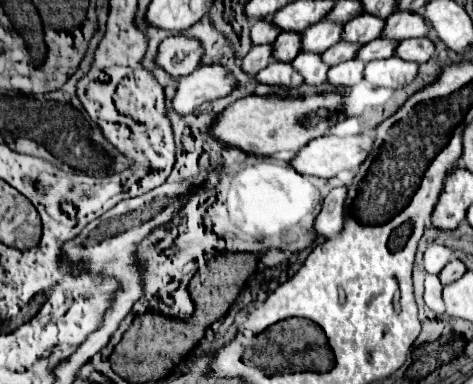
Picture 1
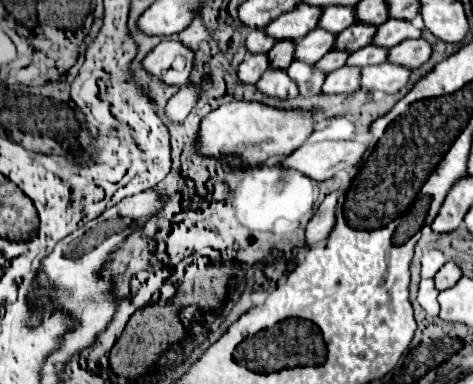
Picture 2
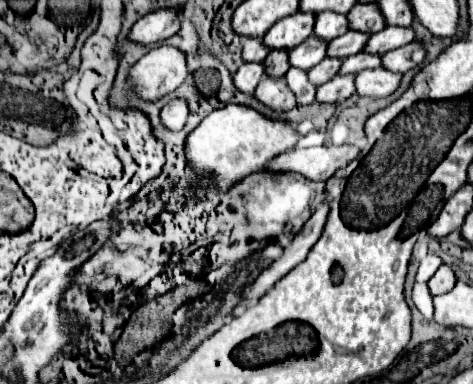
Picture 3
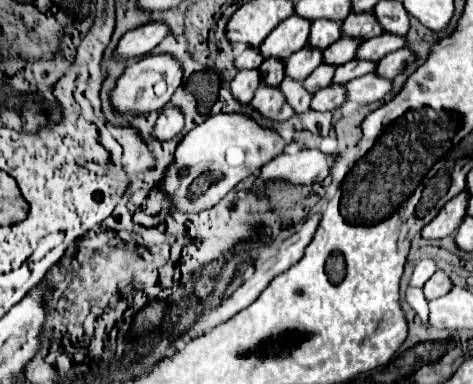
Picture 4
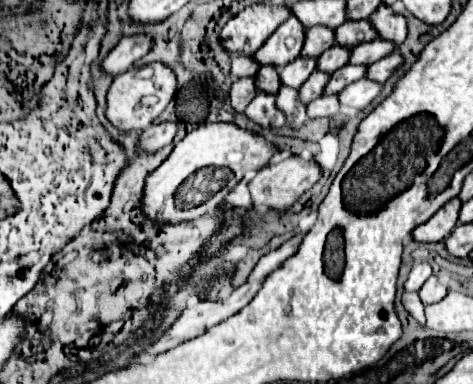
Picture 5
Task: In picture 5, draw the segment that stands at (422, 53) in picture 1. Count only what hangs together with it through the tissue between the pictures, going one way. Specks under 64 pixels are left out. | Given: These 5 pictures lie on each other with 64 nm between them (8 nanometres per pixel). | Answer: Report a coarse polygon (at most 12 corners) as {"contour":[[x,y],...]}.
{"contour":[[400,52],[368,66],[368,78],[386,82],[402,64]]}

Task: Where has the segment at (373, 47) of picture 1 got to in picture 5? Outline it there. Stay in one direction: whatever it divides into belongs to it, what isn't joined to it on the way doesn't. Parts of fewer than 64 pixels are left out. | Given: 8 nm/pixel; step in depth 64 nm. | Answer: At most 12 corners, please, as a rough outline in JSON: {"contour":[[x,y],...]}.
{"contour":[[346,64],[336,70],[324,92],[340,92],[364,78],[368,66]]}

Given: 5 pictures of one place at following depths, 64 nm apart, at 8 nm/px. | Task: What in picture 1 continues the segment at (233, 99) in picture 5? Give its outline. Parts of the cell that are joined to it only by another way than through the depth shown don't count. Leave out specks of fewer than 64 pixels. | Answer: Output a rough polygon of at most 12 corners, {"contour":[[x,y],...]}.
{"contour":[[272,44],[252,46],[242,68],[256,76],[272,58]]}

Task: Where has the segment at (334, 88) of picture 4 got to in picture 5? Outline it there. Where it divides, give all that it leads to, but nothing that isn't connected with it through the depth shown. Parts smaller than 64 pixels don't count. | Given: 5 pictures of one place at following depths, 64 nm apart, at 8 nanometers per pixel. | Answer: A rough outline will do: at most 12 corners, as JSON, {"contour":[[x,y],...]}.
{"contour":[[322,94],[308,104],[308,118],[338,114],[338,94]]}

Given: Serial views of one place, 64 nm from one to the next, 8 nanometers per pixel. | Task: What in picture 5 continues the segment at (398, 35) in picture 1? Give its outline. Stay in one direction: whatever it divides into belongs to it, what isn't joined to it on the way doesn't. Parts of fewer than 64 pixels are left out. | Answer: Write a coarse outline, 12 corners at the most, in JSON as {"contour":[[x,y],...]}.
{"contour":[[376,40],[352,48],[350,64],[370,64],[396,50],[394,42]]}

